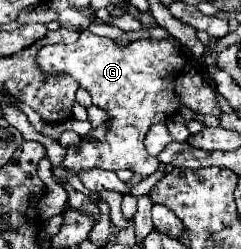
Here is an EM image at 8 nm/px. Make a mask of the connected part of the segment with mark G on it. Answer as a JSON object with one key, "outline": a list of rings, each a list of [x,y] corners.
{"outline":[[[81,32],[75,44],[53,44],[43,46],[37,54],[37,64],[47,74],[69,74],[81,88],[93,96],[93,106],[109,114],[109,122],[91,128],[81,136],[79,146],[67,148],[67,154],[59,166],[51,172],[61,184],[67,184],[67,172],[79,174],[81,170],[121,170],[127,168],[135,174],[153,174],[159,168],[159,160],[147,154],[143,138],[151,124],[163,122],[177,114],[181,106],[191,108],[199,114],[221,114],[217,104],[217,90],[211,86],[209,78],[203,76],[201,66],[195,58],[187,56],[173,40],[135,40],[129,48],[115,48],[110,38],[95,36],[91,32]]]}

